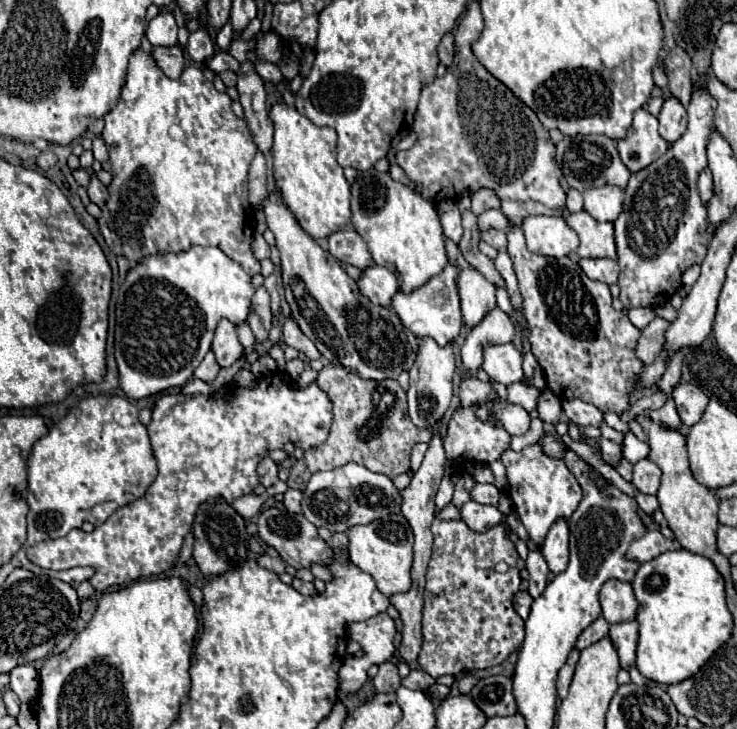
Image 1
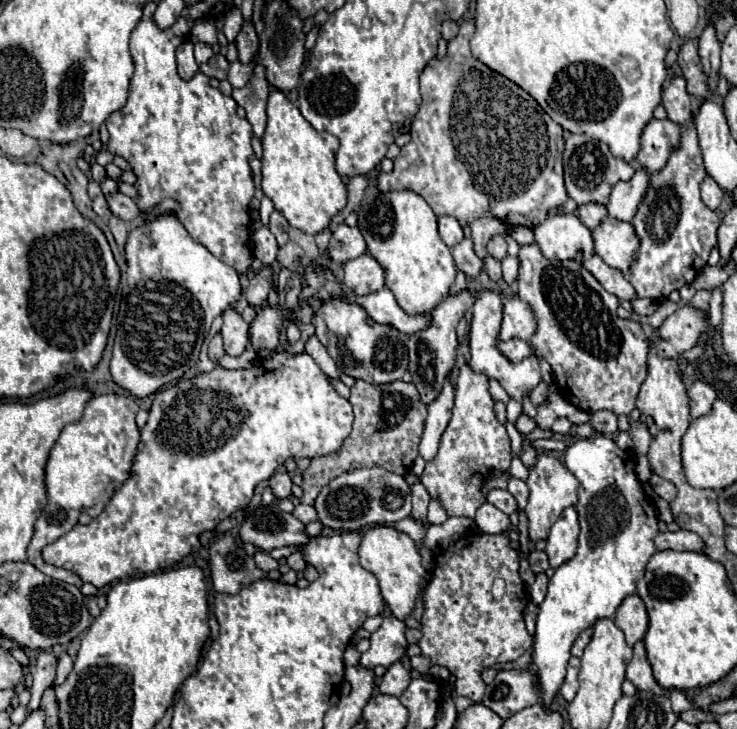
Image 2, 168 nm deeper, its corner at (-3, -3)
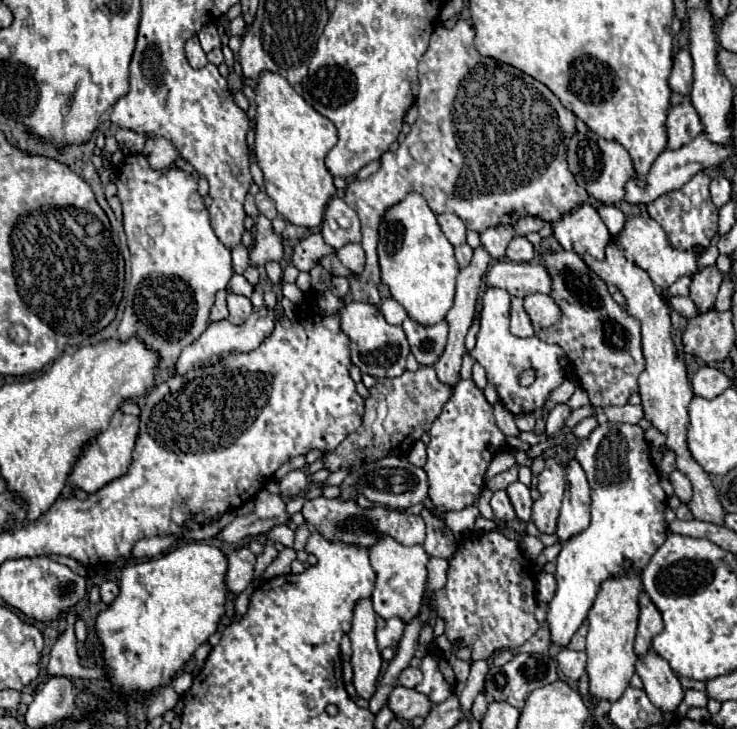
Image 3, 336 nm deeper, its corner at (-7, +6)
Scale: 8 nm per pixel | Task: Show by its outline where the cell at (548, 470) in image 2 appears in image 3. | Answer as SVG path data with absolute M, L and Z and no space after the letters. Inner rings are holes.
M546 459L538 481L540 499L532 507L532 521L540 533L554 533L564 497L564 467L556 459Z

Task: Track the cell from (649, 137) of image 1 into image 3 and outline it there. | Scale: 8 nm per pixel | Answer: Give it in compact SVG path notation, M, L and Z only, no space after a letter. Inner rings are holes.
M684 101L668 113L668 149L680 149L704 131L698 111L690 101Z

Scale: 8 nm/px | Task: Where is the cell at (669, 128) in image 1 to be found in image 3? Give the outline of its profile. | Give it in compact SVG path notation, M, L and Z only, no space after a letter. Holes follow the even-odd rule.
M680 49L674 57L670 87L676 93L684 93L684 95L690 93L690 87L692 87L692 55L686 49Z

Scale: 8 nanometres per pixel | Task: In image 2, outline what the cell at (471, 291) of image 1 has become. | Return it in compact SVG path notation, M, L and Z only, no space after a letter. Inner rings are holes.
M482 290L478 292L478 298L472 306L472 322L470 322L470 366L476 372L486 374L488 378L496 378L504 390L508 392L510 398L522 400L530 390L540 382L540 366L534 356L524 358L520 364L510 364L496 348L496 336L500 330L500 320L502 320L502 298L500 294L492 290Z

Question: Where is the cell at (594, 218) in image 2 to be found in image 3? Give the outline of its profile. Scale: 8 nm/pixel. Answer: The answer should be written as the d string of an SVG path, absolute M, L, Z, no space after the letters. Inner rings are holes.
M602 205L602 207L598 209L598 213L600 213L600 217L604 219L608 231L610 231L614 237L624 229L626 217L624 217L624 213L622 213L618 207L614 207L614 205Z

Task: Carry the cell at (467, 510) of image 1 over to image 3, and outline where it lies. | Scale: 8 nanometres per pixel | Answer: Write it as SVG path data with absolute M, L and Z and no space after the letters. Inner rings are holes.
M494 491L490 505L492 505L494 515L496 515L498 519L502 519L502 521L512 521L512 519L516 519L514 507L512 507L510 497L508 497L506 491Z

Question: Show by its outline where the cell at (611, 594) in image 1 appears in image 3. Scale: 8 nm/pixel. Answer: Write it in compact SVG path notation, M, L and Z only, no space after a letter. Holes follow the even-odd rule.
M646 593L640 595L640 619L638 619L638 633L636 633L636 645L634 653L638 657L646 655L652 647L652 639L664 629L662 615L656 609L656 605L650 601Z

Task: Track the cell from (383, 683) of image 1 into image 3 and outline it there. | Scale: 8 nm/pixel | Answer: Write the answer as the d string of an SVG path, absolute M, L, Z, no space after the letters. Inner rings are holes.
M406 667L398 677L398 683L404 687L416 687L420 681L422 681L422 671L416 667Z

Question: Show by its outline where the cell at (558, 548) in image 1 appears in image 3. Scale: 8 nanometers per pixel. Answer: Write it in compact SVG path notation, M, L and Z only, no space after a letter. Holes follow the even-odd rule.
M570 459L566 465L566 491L558 517L556 535L564 543L574 533L580 533L590 523L590 485L582 465L576 459Z

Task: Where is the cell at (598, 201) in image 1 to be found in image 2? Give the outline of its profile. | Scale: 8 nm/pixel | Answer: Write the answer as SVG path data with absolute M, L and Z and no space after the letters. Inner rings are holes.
M636 168L636 174L632 176L632 180L618 182L612 188L608 202L606 202L608 216L622 220L622 222L630 222L632 216L636 214L640 200L644 198L644 192L648 188L648 180L650 180L650 176L642 168Z

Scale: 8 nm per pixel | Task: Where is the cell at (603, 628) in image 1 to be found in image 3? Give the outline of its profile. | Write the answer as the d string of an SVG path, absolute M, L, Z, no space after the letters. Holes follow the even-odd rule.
M584 623L584 625L574 633L574 637L572 637L572 639L570 639L570 643L566 645L566 649L584 651L584 645L586 645L586 629L588 629L588 625Z

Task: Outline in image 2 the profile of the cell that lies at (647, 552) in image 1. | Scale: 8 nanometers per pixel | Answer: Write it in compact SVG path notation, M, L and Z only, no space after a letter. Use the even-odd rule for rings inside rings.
M678 530L678 532L662 532L654 538L654 544L658 550L702 550L702 540L688 530Z

